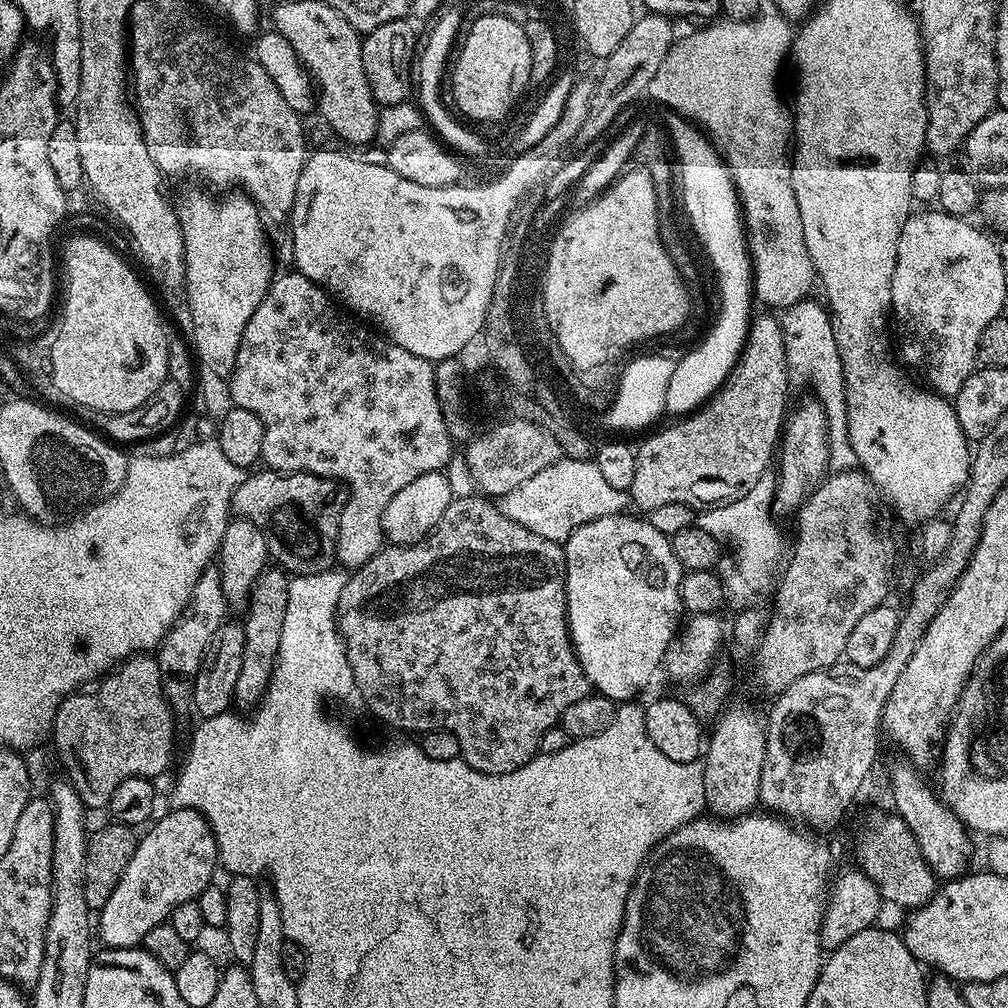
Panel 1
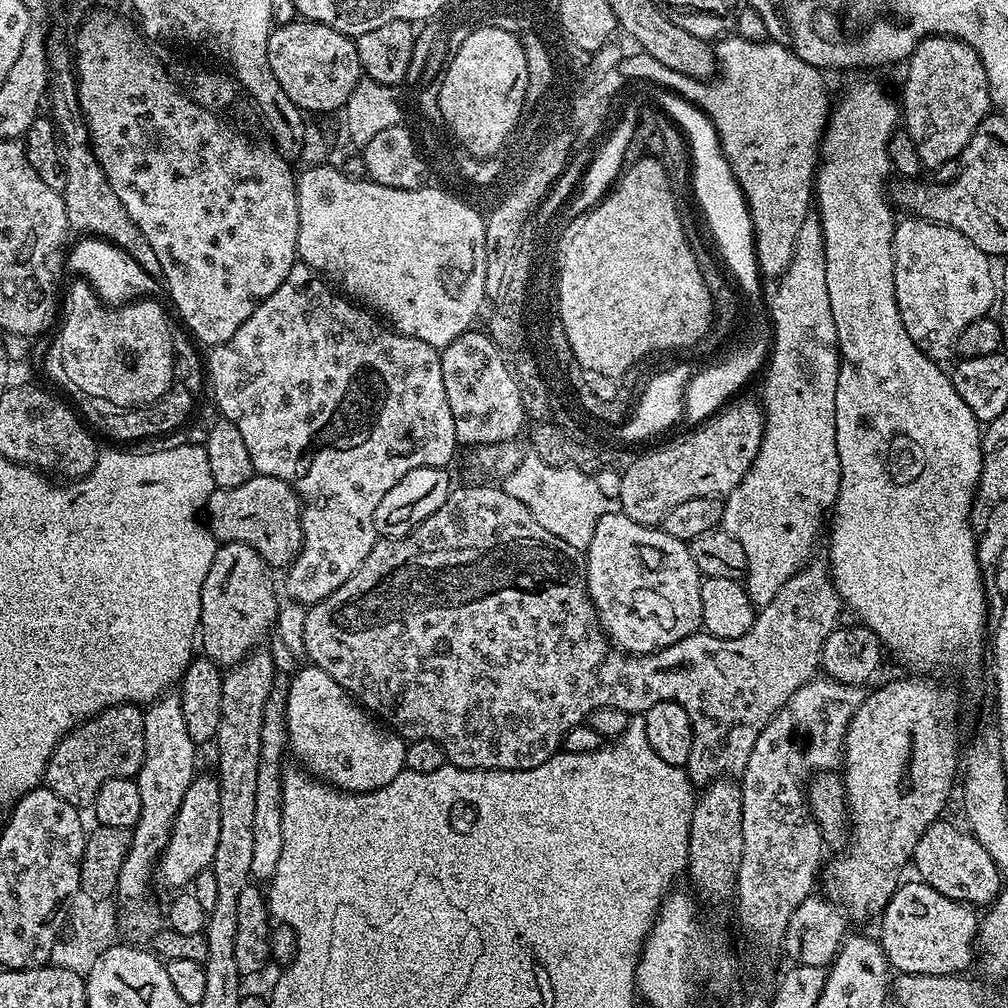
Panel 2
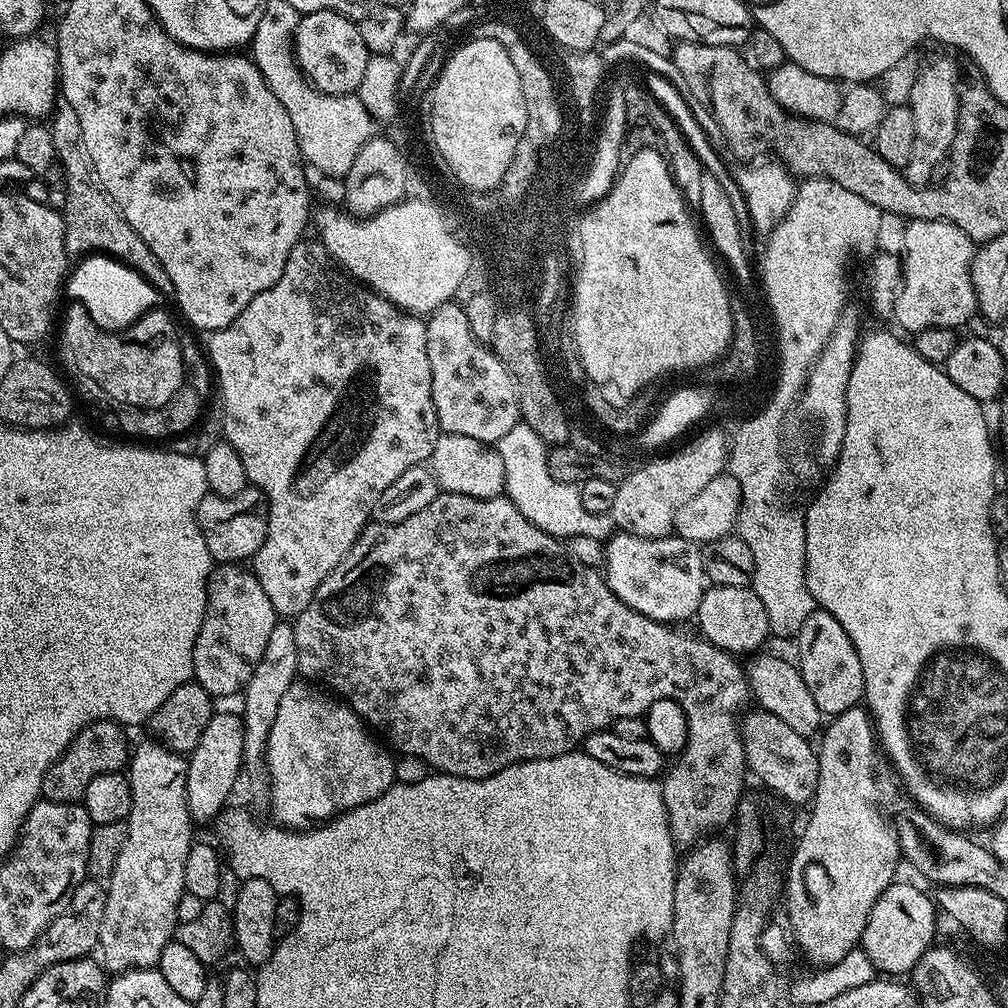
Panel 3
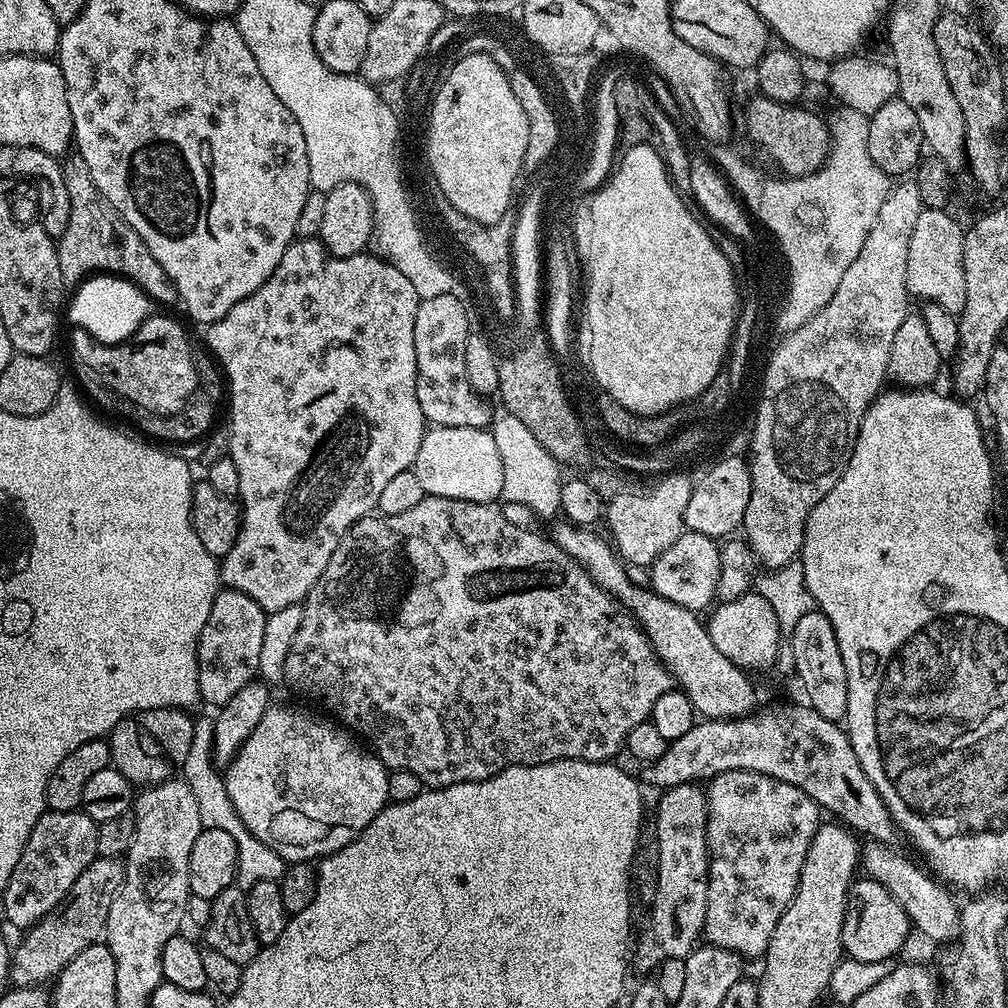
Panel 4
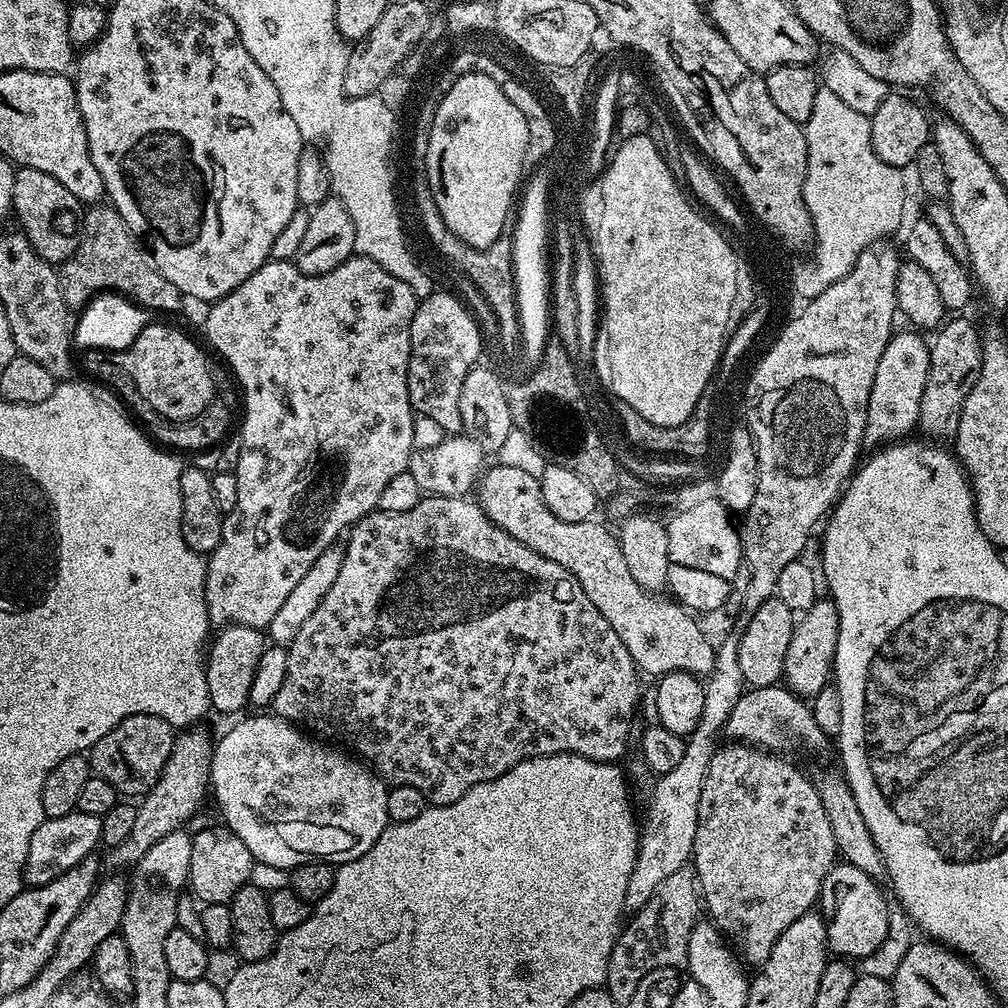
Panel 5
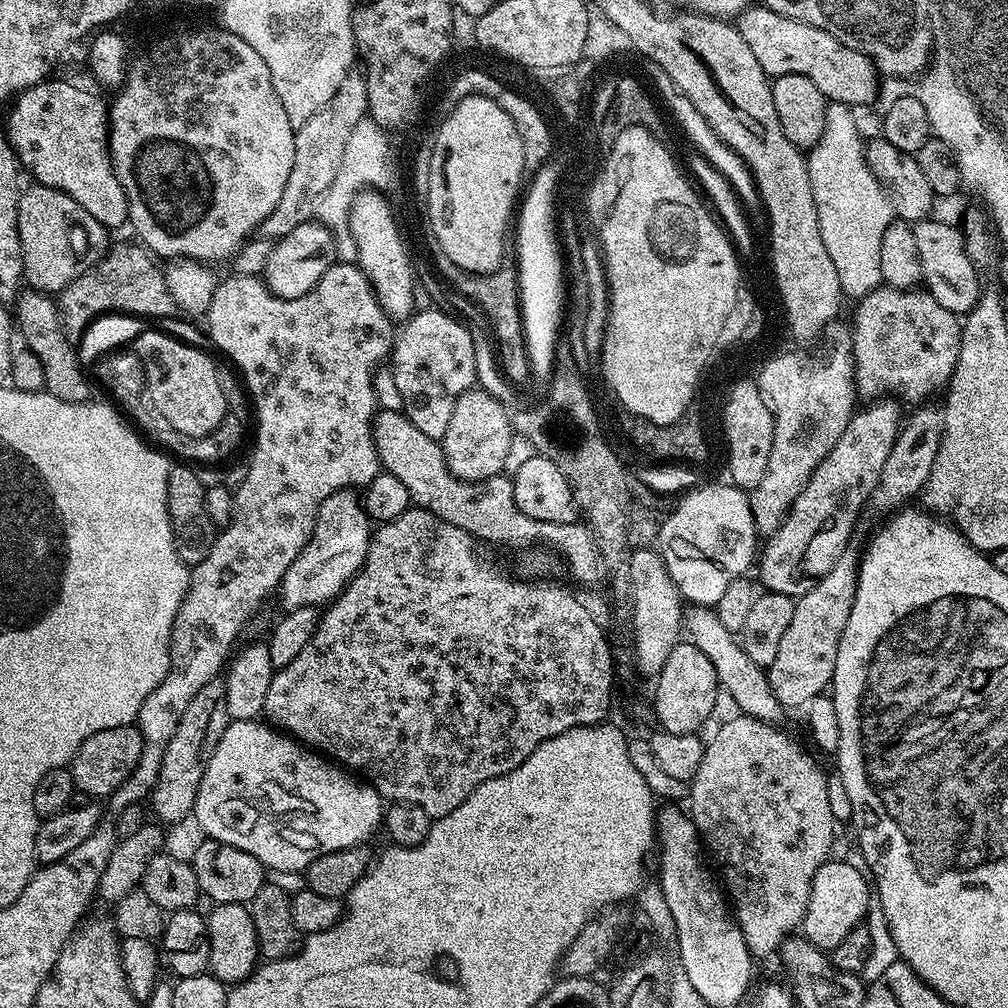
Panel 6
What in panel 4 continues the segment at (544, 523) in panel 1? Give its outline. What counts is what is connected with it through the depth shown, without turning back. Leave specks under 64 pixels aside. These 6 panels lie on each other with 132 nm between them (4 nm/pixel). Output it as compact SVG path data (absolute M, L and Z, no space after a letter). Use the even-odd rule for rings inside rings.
M507 414L497 415L490 425L494 443L498 446L502 458L503 483L501 497L512 504L521 504L540 516L557 515L560 512L560 485L562 483L561 465L556 463L551 454L530 434L530 429L518 418Z

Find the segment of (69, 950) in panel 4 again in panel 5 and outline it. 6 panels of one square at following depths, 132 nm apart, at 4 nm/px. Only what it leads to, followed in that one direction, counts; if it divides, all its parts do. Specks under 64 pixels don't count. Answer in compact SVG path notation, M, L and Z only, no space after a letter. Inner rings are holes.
M204 726L186 728L177 735L158 782L139 801L134 830L130 830L130 835L126 837L126 842L122 842L122 846L107 849L108 864L112 870L131 869L143 858L146 850L154 846L154 842L162 842L166 834L181 831L185 827L184 823L199 810L204 795L209 795L214 736L202 727Z

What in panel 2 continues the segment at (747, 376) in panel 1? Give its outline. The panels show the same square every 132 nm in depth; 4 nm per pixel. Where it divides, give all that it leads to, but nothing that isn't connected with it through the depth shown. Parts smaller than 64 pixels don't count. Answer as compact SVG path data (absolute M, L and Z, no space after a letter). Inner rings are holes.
M740 400L729 403L713 414L709 420L695 425L685 436L656 448L653 452L644 452L637 460L628 464L628 469L620 472L619 511L639 524L653 526L663 525L666 514L674 510L681 502L690 502L690 498L699 496L727 497L742 482L742 478L750 470L754 458L760 449L764 433L764 413L761 405L752 400Z

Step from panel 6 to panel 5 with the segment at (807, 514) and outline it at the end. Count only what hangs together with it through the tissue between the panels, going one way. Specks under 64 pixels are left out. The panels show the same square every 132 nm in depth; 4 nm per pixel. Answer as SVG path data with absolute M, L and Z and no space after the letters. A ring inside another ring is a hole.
M900 330L893 331L890 339L888 339L888 345L886 350L882 354L882 358L878 358L878 370L874 374L874 386L870 386L870 402L868 403L868 413L866 414L866 422L868 425L864 427L864 444L870 446L870 444L876 444L872 446L883 446L889 442L898 442L904 437L909 435L908 432L915 429L918 425L918 414L920 413L920 403L922 402L922 390L926 390L926 374L930 370L930 354L928 349L930 347L927 339L923 340L921 333L916 330L907 330L908 332L900 332Z

